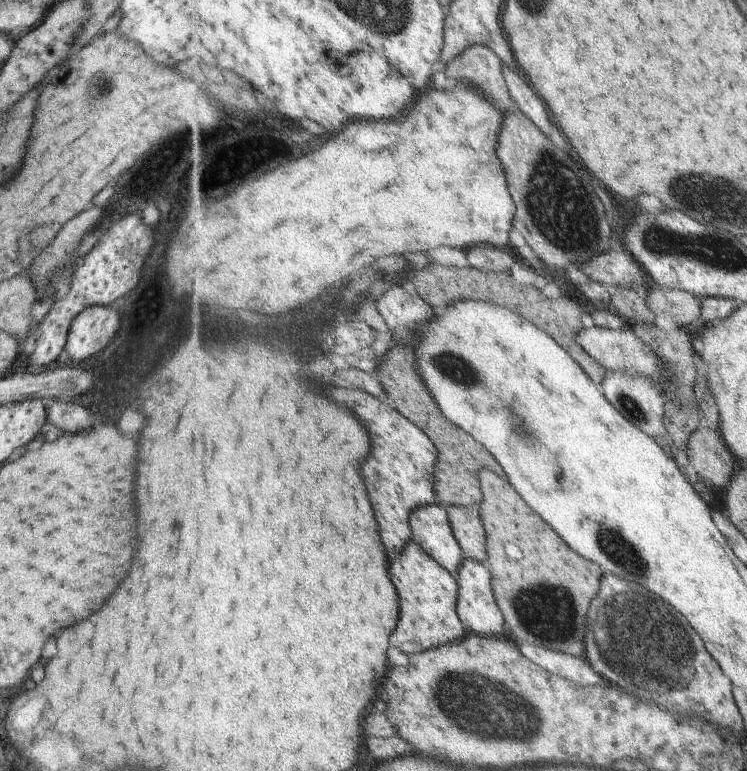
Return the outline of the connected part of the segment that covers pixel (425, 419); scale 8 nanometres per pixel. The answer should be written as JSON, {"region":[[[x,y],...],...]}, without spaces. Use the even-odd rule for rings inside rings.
{"region":[[[393,344],[378,364],[375,378],[383,384],[385,392],[391,398],[391,404],[399,409],[409,420],[412,420],[423,432],[430,436],[438,448],[438,468],[435,470],[434,491],[438,502],[445,507],[451,505],[481,504],[483,502],[480,472],[483,469],[495,470],[505,474],[503,467],[497,464],[497,459],[474,436],[463,428],[452,423],[439,408],[438,402],[429,392],[420,376],[420,367],[414,361],[414,355],[405,345]]]}

